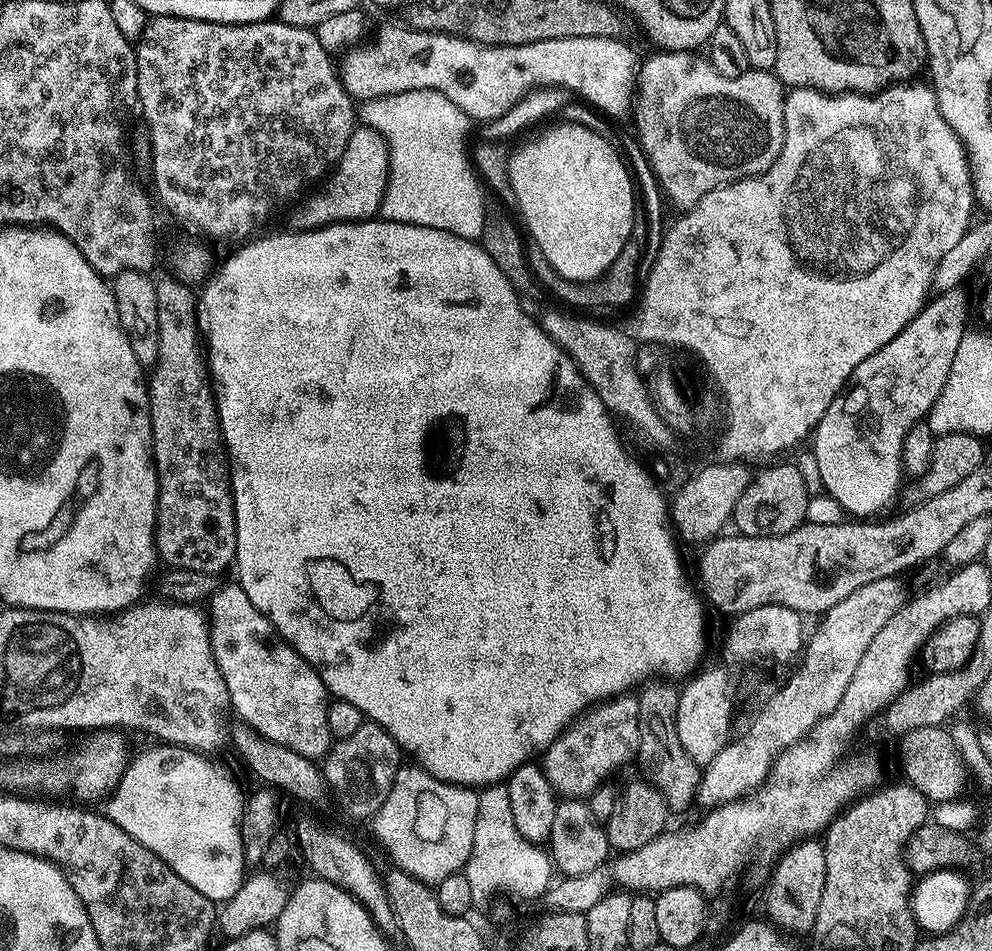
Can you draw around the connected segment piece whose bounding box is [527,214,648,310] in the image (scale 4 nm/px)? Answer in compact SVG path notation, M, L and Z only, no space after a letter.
M638 214L634 218L634 226L632 227L632 235L626 242L626 246L622 250L622 254L618 254L618 258L614 258L614 262L606 271L601 274L597 280L589 280L586 284L573 284L572 281L562 278L562 274L558 274L554 270L554 266L550 266L550 262L546 262L546 258L542 254L542 250L535 246L527 249L528 267L532 269L533 277L537 281L540 280L561 300L564 305L572 310L584 310L580 308L620 308L623 304L628 304L637 299L638 296L638 280L636 284L636 267L640 264L640 240L639 236L644 236L648 232L648 220L644 214Z

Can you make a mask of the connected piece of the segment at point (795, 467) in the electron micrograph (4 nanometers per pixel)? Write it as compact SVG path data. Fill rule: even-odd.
M772 462L760 473L753 475L745 488L745 493L738 499L736 509L733 510L731 519L736 524L735 531L742 536L777 536L786 534L797 528L799 524L807 521L807 504L810 497L806 490L806 482L802 482L799 463L780 464L784 462Z

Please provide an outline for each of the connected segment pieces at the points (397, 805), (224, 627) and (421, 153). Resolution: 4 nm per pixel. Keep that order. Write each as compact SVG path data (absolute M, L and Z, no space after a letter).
M402 766L386 802L374 817L376 836L388 850L391 863L424 884L435 886L450 874L463 872L474 846L474 826L480 793L475 788L447 784L419 766Z
M239 583L224 584L215 589L212 595L206 601L206 619L208 622L208 638L212 653L214 654L214 662L220 667L222 678L226 682L226 690L230 694L230 702L232 703L232 712L240 715L245 725L253 728L260 736L270 738L270 742L278 742L278 746L290 746L290 750L295 750L298 754L302 754L307 760L319 761L321 758L327 757L328 749L332 747L334 741L330 734L330 725L326 722L326 710L330 703L330 693L328 687L322 682L322 678L314 669L306 662L306 658L302 658L302 654L298 654L298 650L294 650L288 643L281 638L276 632L275 626L268 621L265 616L258 610L258 606L254 606L254 602L250 602L250 598L246 598L246 590L242 590Z
M430 88L406 90L402 94L390 94L377 100L365 100L359 105L358 116L367 127L378 130L386 138L390 150L388 185L379 215L385 220L413 224L434 230L446 230L467 240L479 241L484 234L484 225L489 223L488 204L484 201L485 185L470 163L466 113L458 110L446 94Z

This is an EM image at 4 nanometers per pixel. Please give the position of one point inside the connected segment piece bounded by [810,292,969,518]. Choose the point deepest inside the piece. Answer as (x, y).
(859, 444)

